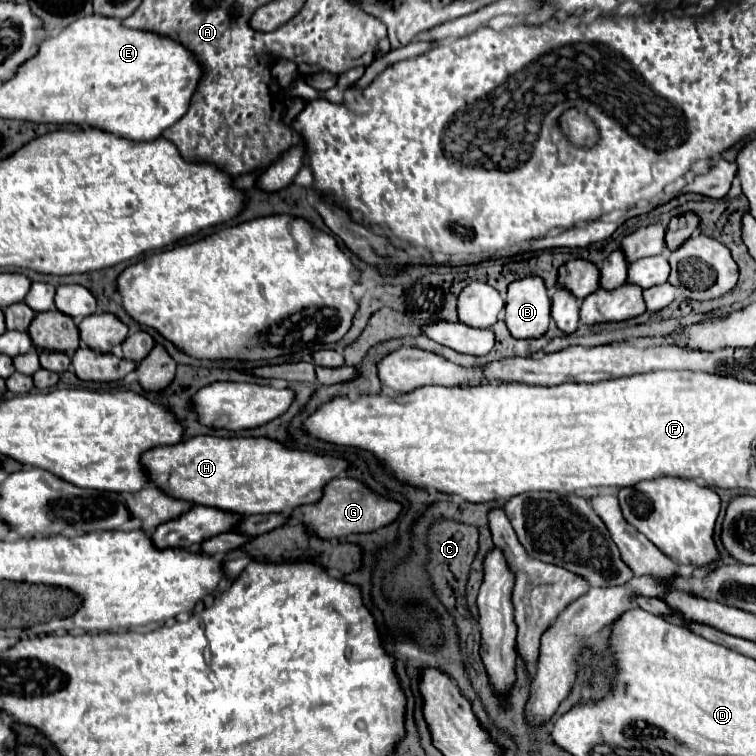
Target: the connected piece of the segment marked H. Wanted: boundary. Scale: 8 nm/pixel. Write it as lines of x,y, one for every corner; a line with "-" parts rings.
192,437
170,447
154,447
142,455
142,465
150,475
150,485
162,489
166,495
192,505
206,505
240,517
258,513
290,513
300,505
316,503
322,497
324,485
346,471
348,461
342,457
322,457
310,451
286,449
284,445
264,437

